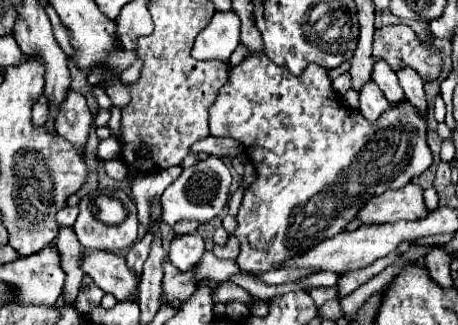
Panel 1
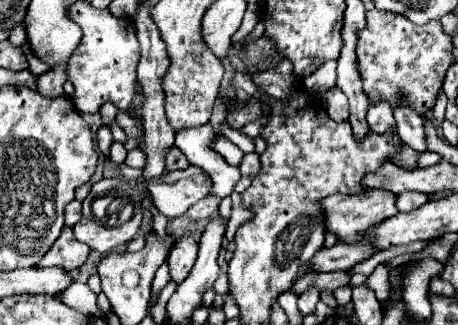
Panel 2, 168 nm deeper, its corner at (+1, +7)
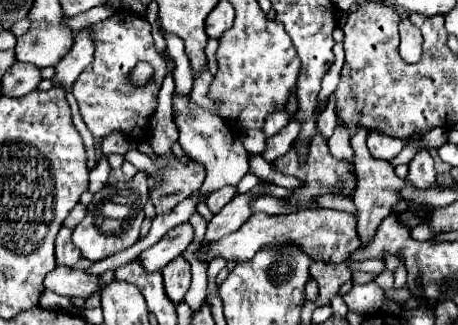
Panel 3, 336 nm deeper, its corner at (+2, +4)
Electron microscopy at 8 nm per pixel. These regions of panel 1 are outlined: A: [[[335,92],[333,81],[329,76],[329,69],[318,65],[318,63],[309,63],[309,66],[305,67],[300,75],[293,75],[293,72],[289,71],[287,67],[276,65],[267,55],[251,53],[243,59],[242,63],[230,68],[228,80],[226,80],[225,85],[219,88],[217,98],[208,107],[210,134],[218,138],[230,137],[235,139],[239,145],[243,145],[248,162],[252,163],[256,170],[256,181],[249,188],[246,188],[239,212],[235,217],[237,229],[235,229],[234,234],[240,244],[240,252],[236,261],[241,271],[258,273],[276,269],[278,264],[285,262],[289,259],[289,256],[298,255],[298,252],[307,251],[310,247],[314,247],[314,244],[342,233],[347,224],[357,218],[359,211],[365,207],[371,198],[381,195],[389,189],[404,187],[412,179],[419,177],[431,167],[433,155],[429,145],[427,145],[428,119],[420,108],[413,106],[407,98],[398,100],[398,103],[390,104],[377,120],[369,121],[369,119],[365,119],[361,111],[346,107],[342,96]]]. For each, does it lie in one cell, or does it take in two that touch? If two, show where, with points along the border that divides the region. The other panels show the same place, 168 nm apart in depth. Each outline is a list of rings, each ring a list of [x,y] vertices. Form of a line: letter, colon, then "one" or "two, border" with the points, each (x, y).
A: one

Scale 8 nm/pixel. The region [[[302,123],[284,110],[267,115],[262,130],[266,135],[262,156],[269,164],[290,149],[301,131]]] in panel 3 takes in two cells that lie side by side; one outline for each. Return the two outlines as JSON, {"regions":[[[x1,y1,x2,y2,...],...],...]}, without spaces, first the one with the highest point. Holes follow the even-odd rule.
{"regions":[[[284,110,267,115,262,127,263,133,265,133,266,137,272,137,279,133,279,130,283,129,283,127,286,127,290,119,292,119,292,116]],[[292,116,287,126,279,130,279,133,272,137,266,137,265,150,262,153,263,159,269,164,273,164,273,161,284,155,284,152,290,149,292,143,296,142,301,126,301,121]]]}

